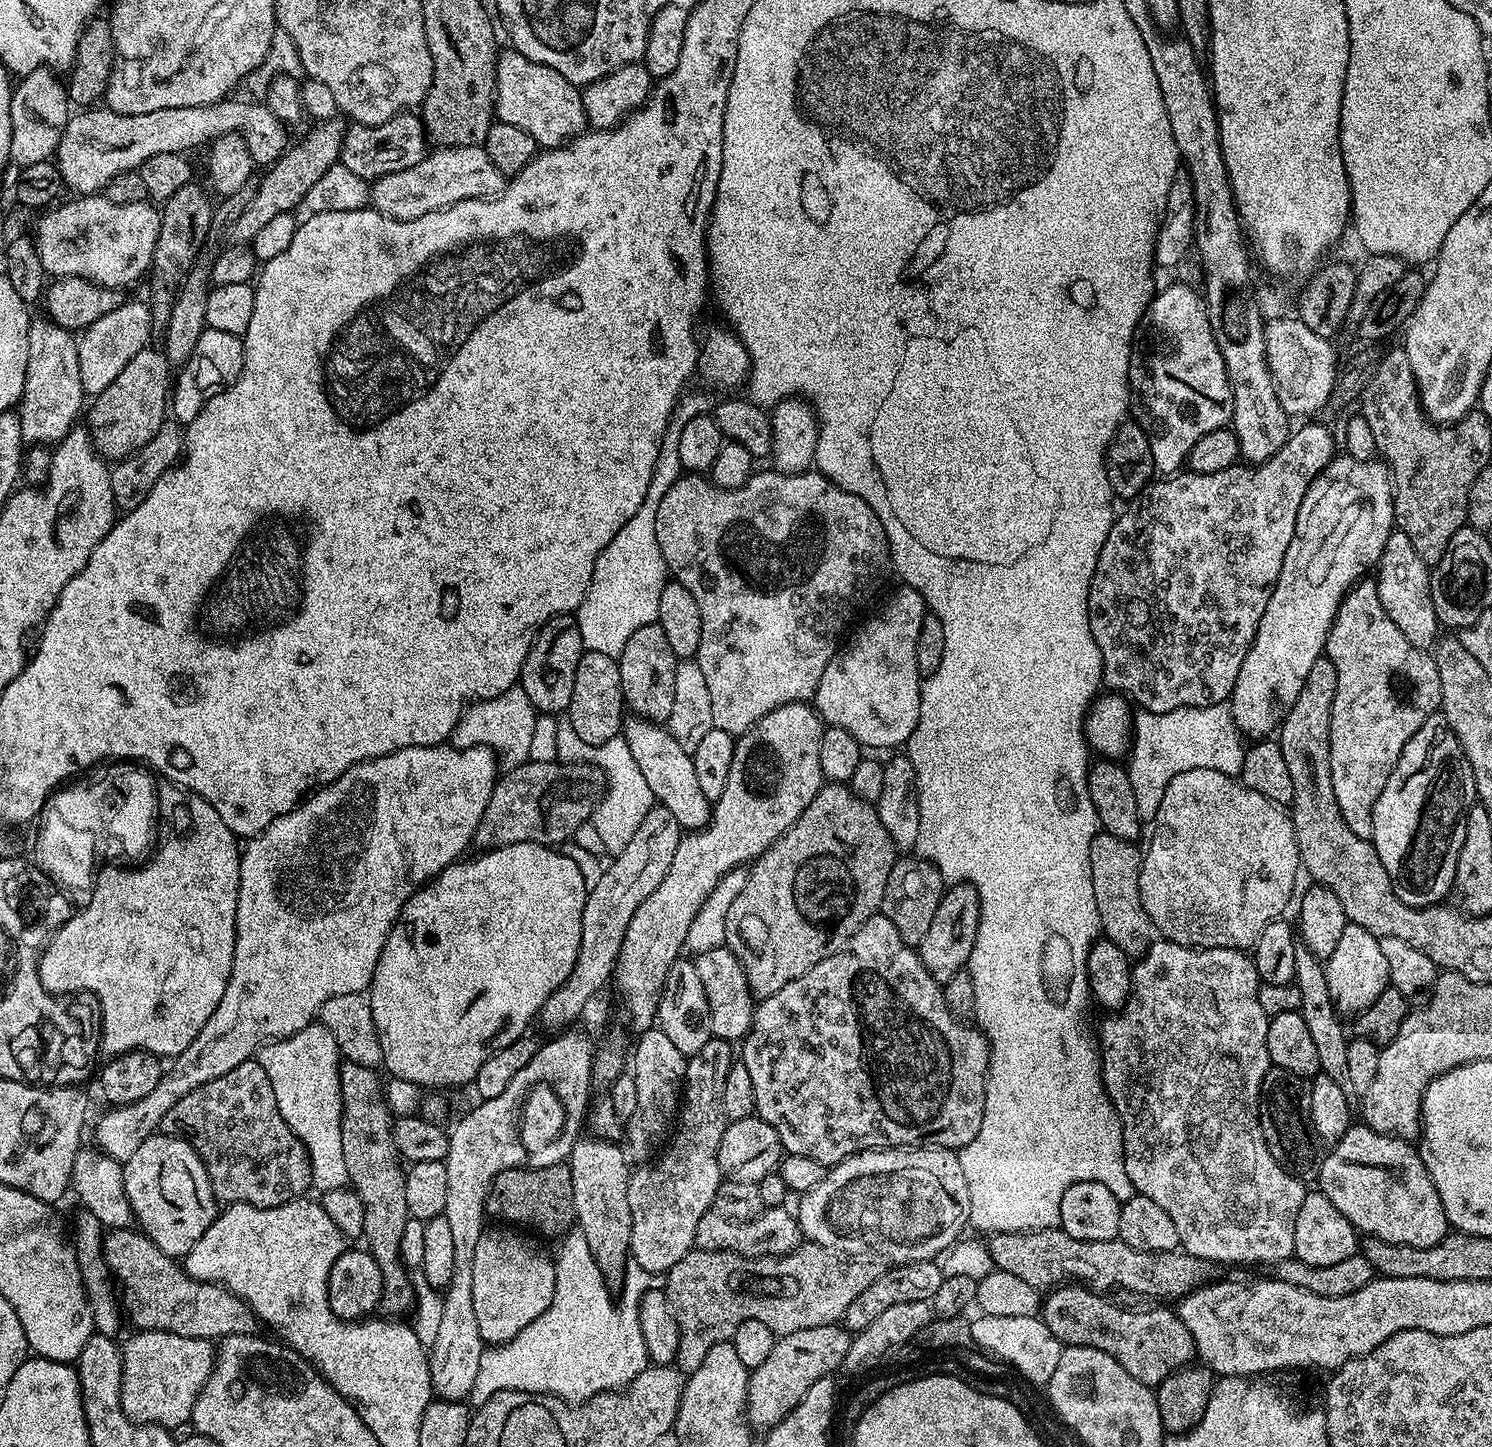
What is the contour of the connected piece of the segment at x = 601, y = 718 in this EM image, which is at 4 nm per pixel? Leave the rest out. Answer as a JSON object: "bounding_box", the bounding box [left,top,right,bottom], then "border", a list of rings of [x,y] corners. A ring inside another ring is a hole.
{"bounding_box":[566,651,626,746],"border":[[[585,651],[584,657],[578,662],[578,670],[574,670],[574,694],[570,694],[570,706],[566,717],[575,733],[591,746],[610,741],[610,738],[621,735],[626,718],[626,705],[622,694],[622,674],[620,661],[615,656],[607,656],[596,652]]]}

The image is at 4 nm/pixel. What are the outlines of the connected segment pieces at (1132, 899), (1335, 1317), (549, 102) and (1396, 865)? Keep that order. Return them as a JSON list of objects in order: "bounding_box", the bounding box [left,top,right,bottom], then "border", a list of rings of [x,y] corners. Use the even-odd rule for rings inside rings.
[{"bounding_box":[1090,831,1154,958],"border":[[[1101,831],[1090,846],[1090,878],[1094,882],[1094,898],[1098,902],[1103,935],[1129,958],[1143,956],[1154,939],[1152,920],[1142,906],[1140,893],[1141,849],[1131,840]]]},{"bounding_box":[1306,1277,1474,1372],"border":[[[1375,1277],[1366,1286],[1352,1294],[1326,1298],[1324,1295],[1306,1293],[1306,1358],[1318,1358],[1320,1370],[1333,1372],[1354,1357],[1364,1356],[1388,1341],[1402,1330],[1424,1330],[1436,1336],[1453,1336],[1474,1330],[1474,1284],[1470,1279],[1440,1281],[1424,1277]]]},{"bounding_box":[495,51,588,149],"border":[[[507,51],[496,58],[495,119],[526,130],[541,149],[558,148],[581,135],[588,128],[581,89],[562,78],[558,70],[550,70],[550,66],[542,66],[521,52]]]},{"bounding_box":[1372,714,1475,908],"border":[[[1433,714],[1406,742],[1398,766],[1374,802],[1372,815],[1372,845],[1406,906],[1429,908],[1451,893],[1454,866],[1466,838],[1466,818],[1475,796],[1474,774],[1454,730],[1444,715]]]}]

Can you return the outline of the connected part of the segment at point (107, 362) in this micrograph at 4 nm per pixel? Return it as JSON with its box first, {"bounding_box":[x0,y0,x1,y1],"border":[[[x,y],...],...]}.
{"bounding_box":[76,302,150,398],"border":[[[125,302],[118,306],[118,310],[110,310],[110,314],[102,314],[98,322],[83,329],[76,349],[78,350],[78,374],[82,374],[82,386],[89,397],[95,398],[102,390],[122,374],[126,362],[134,358],[149,347],[148,328],[150,329],[150,308],[147,303],[131,304]]]}

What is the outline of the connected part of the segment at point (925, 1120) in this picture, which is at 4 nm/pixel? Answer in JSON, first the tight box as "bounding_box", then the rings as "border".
{"bounding_box":[742,914,988,1166],"border":[[[883,914],[871,916],[866,923],[850,938],[848,946],[818,962],[802,978],[782,986],[778,994],[770,994],[770,998],[759,1001],[752,1013],[752,1028],[742,1041],[744,1056],[742,1062],[750,1074],[750,1082],[754,1082],[755,1115],[764,1112],[760,1119],[768,1116],[765,1122],[772,1120],[770,1126],[778,1130],[780,1147],[787,1155],[802,1154],[802,1158],[814,1158],[814,1162],[822,1162],[825,1166],[840,1164],[859,1152],[870,1152],[881,1148],[911,1148],[913,1146],[935,1146],[959,1150],[965,1148],[978,1134],[982,1126],[984,1113],[984,1095],[986,1094],[986,1078],[988,1077],[988,1039],[979,1027],[968,1022],[959,1022],[951,1010],[947,1008],[944,989],[941,984],[922,966],[920,953],[913,945],[907,944],[898,934],[894,922]]]}

